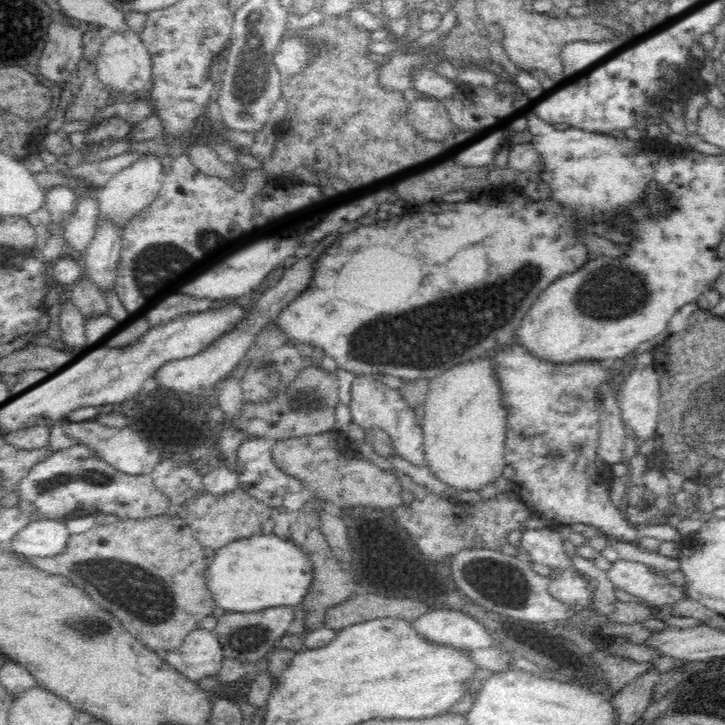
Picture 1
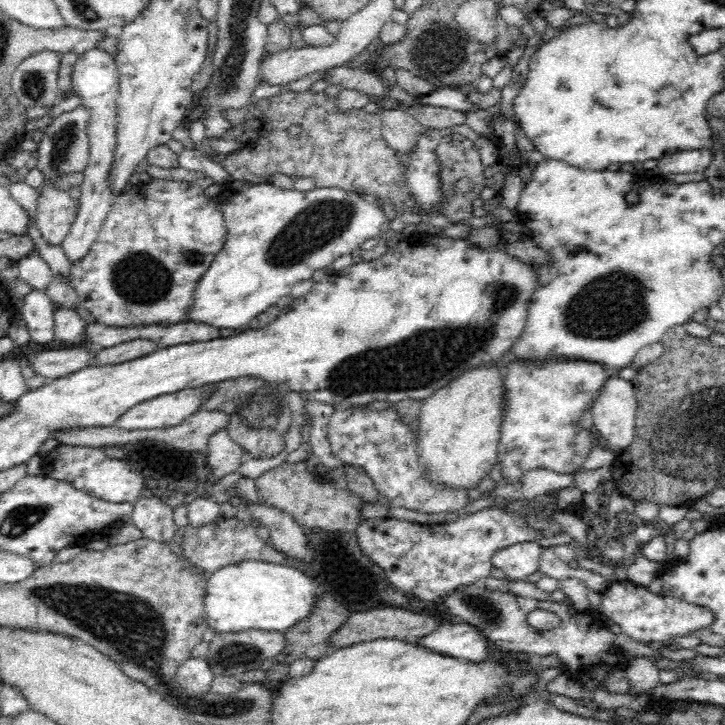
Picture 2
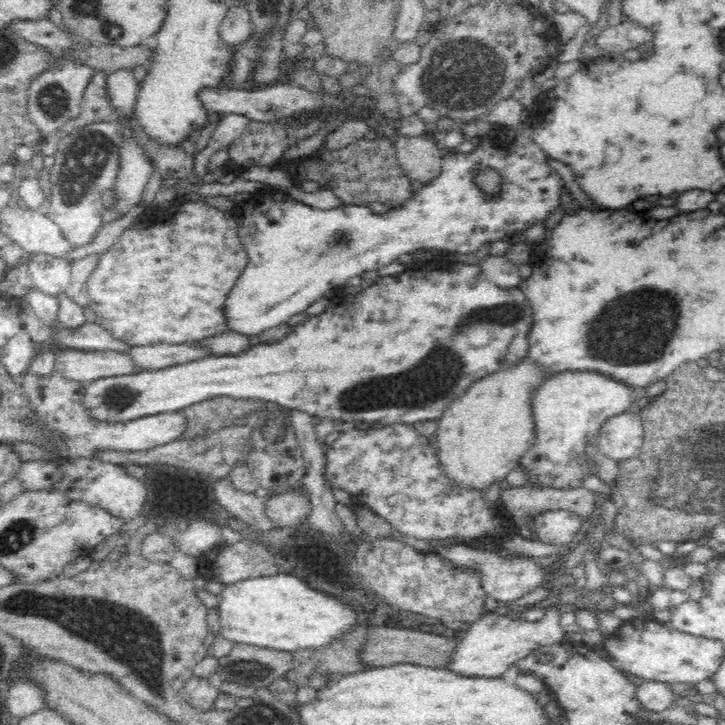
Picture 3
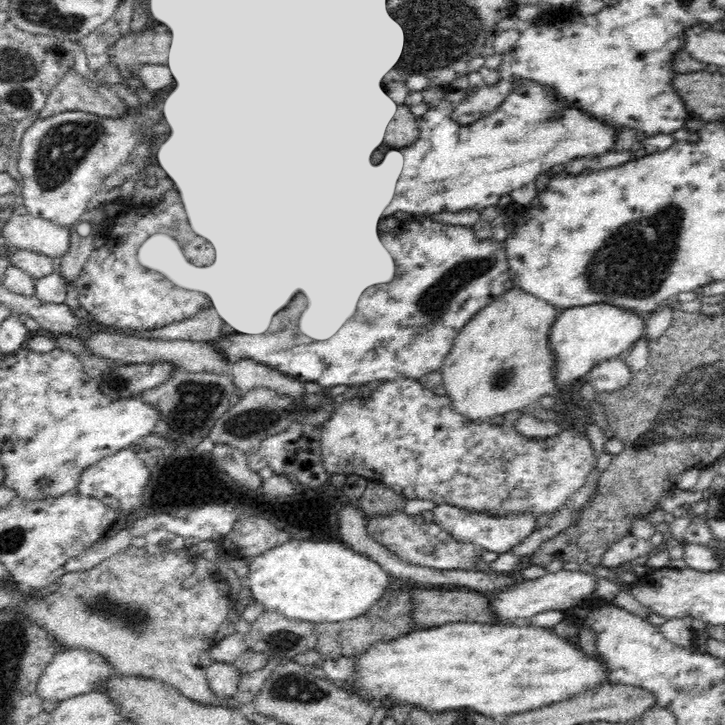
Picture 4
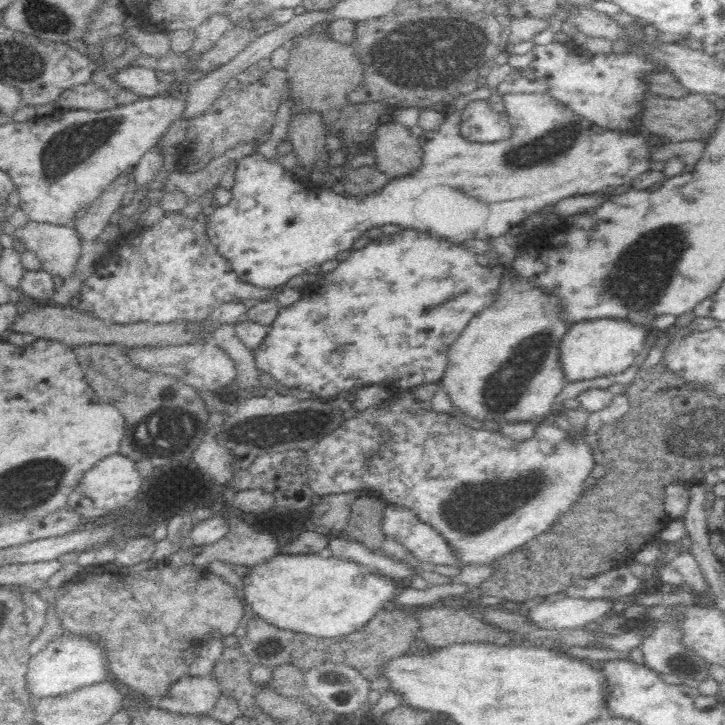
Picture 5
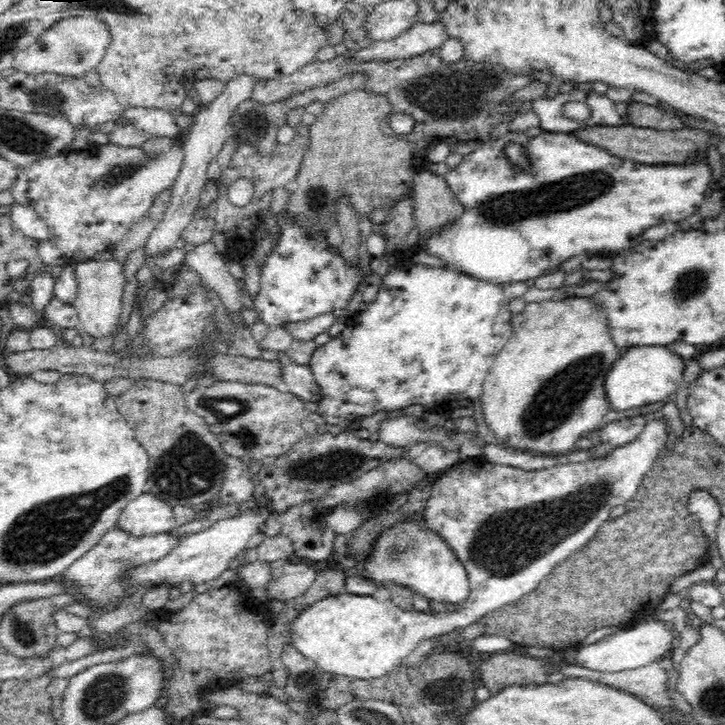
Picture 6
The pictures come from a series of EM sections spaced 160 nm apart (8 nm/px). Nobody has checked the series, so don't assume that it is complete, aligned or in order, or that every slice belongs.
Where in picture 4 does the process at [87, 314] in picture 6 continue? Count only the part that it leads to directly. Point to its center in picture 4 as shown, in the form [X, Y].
[24, 231]

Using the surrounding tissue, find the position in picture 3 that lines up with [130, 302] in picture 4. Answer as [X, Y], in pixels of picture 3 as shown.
[140, 318]

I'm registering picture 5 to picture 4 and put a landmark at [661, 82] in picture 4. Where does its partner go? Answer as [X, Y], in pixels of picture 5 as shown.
[666, 111]

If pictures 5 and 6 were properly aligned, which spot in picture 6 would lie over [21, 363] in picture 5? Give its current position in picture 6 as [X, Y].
[53, 400]

